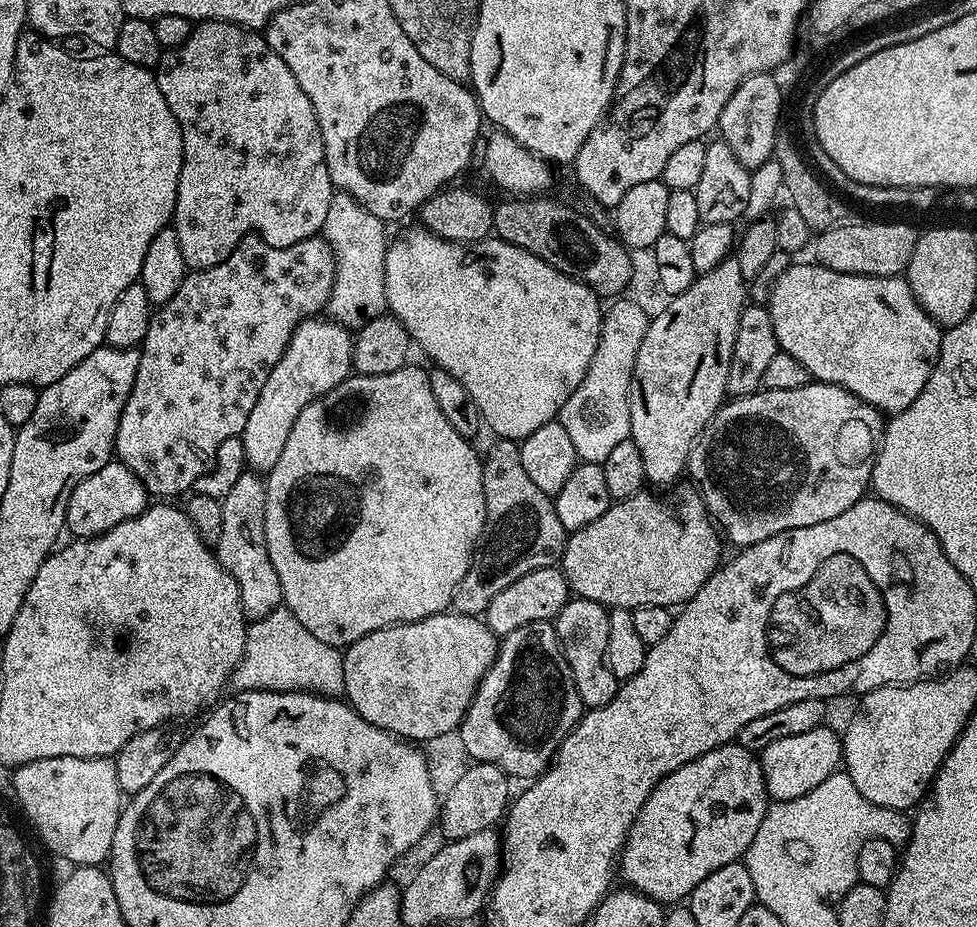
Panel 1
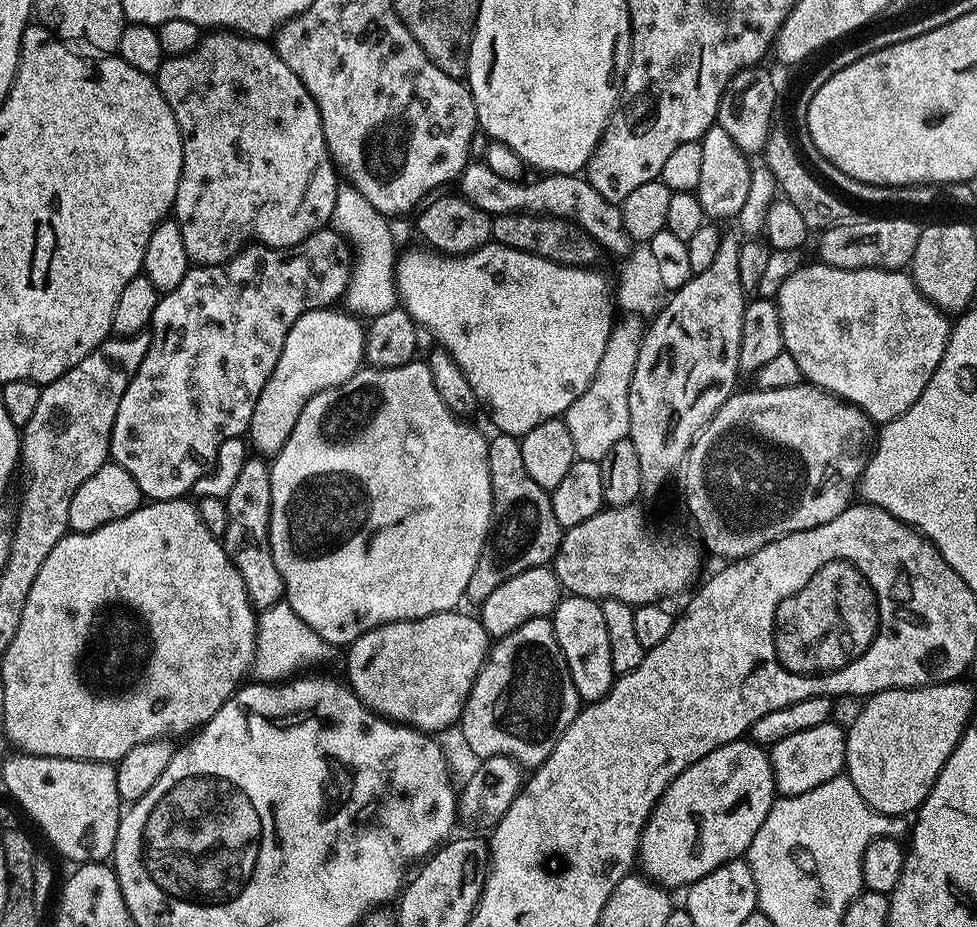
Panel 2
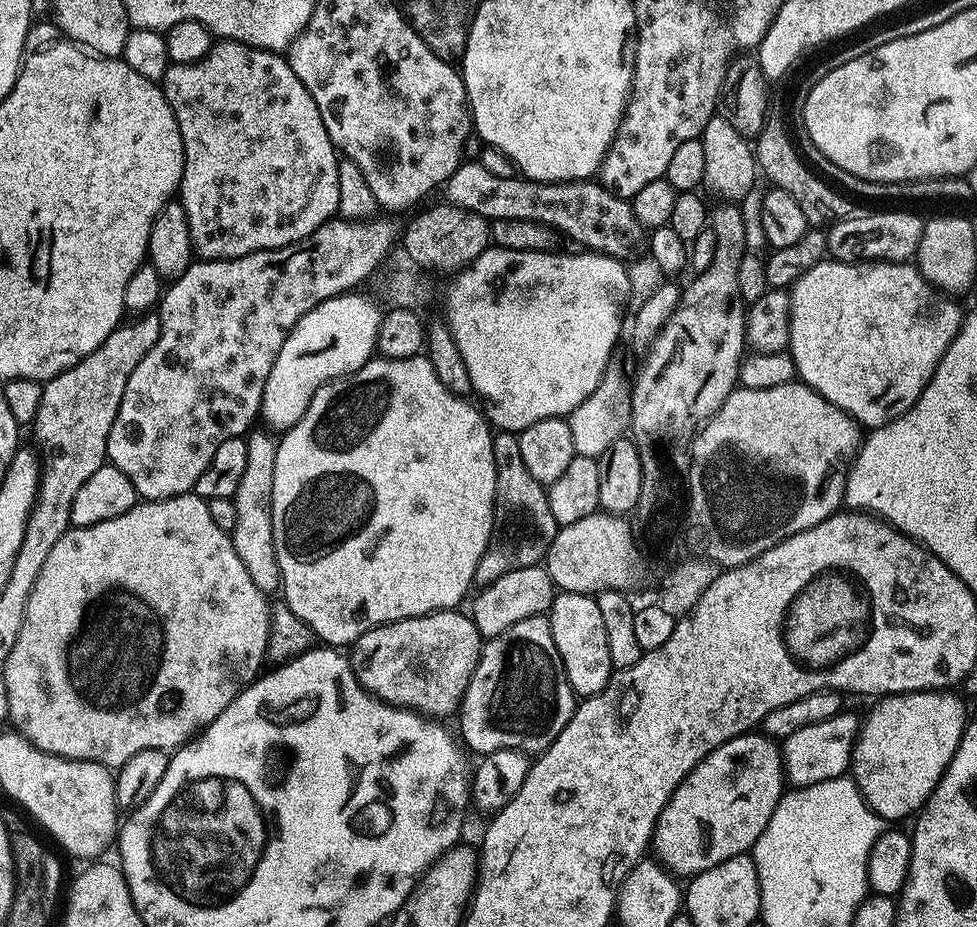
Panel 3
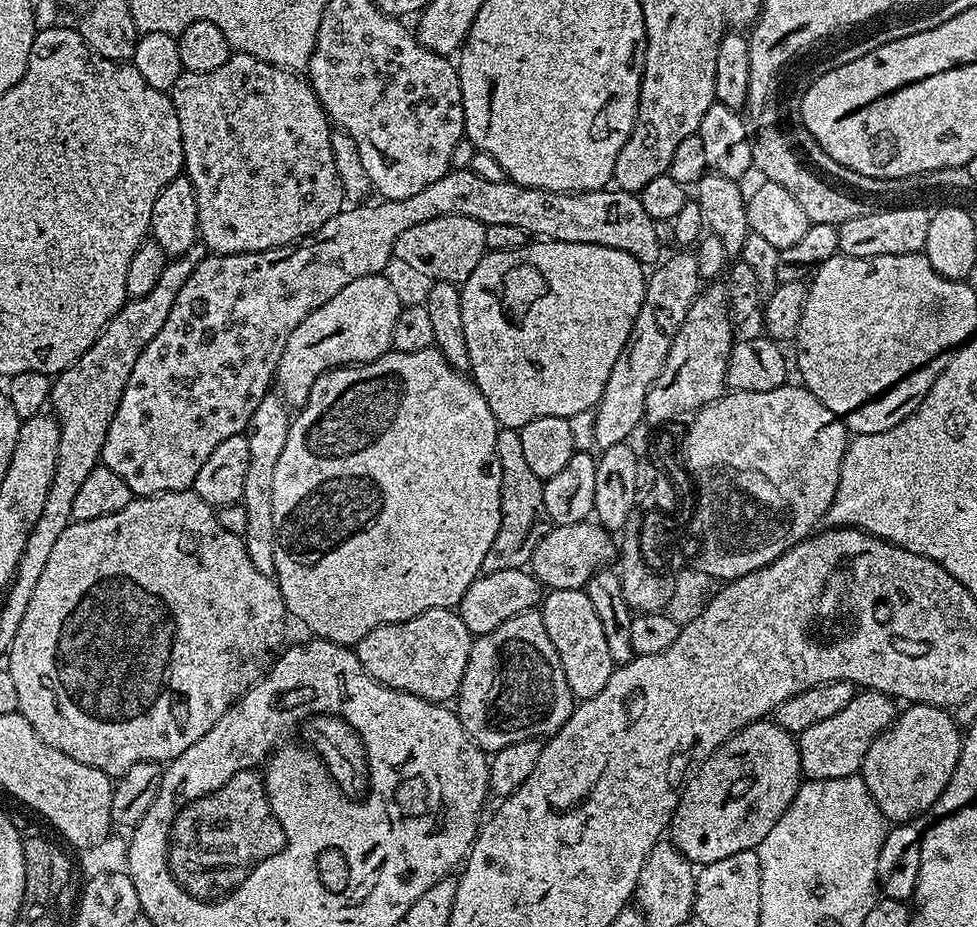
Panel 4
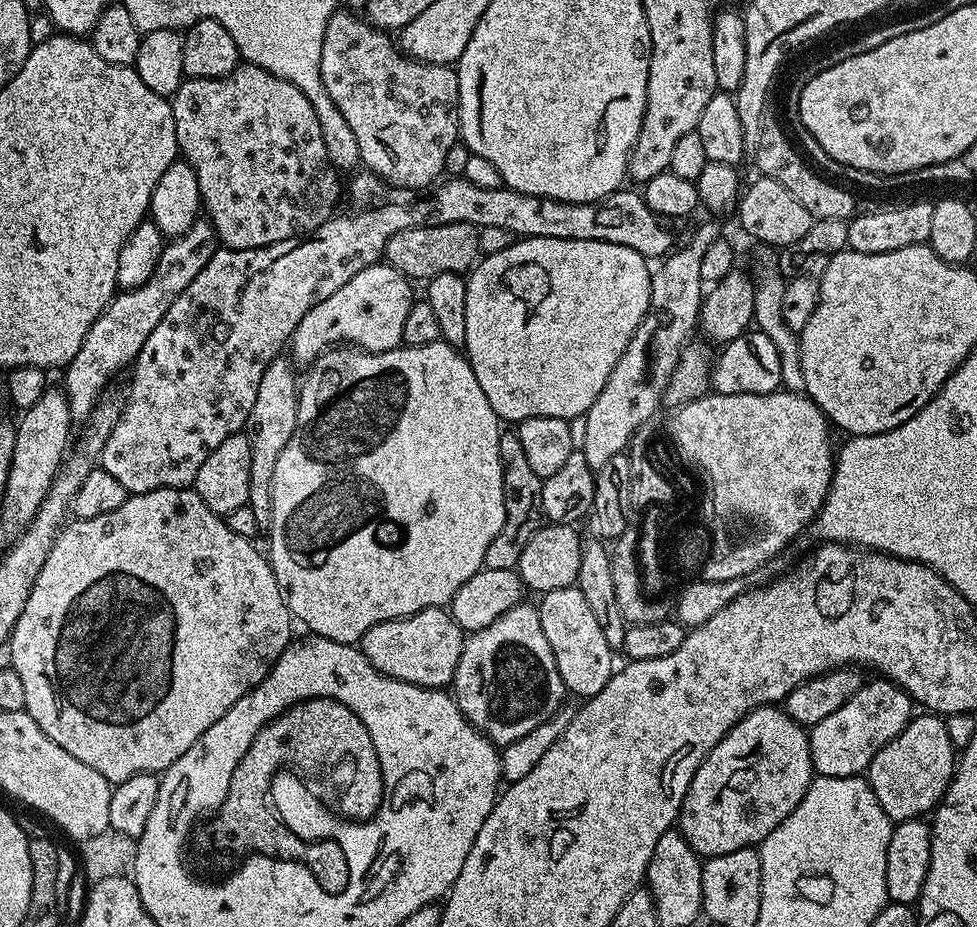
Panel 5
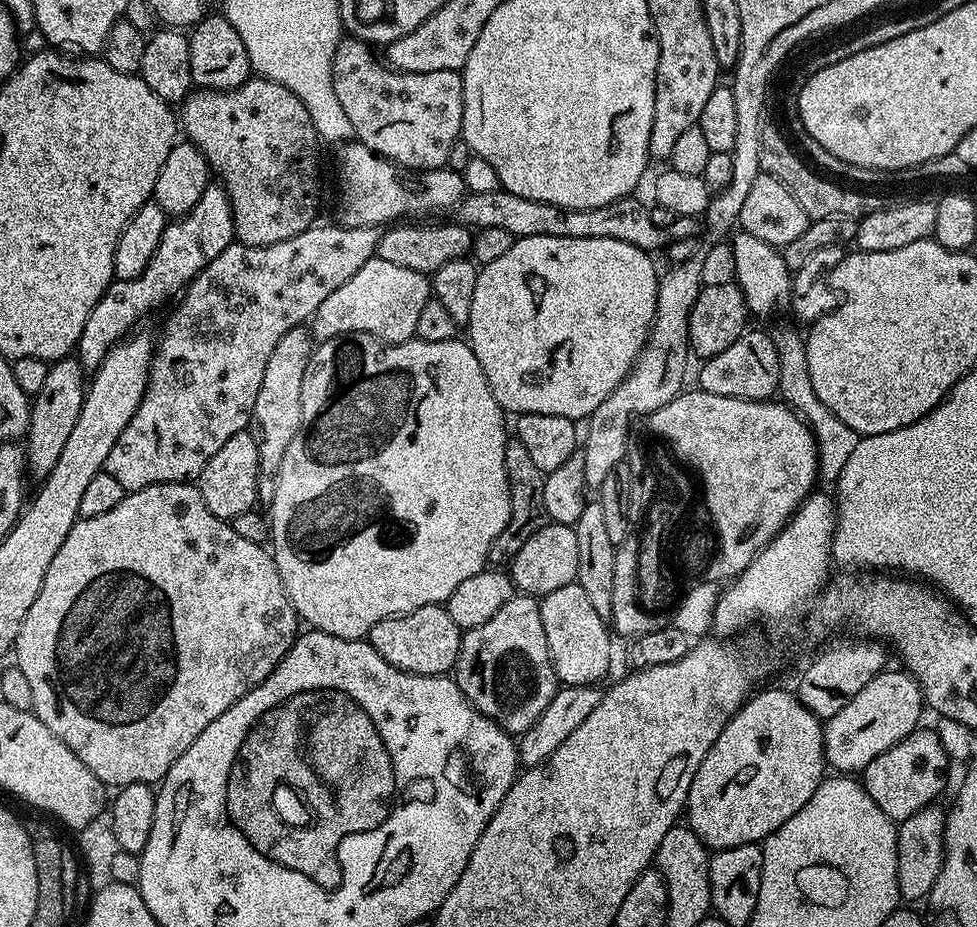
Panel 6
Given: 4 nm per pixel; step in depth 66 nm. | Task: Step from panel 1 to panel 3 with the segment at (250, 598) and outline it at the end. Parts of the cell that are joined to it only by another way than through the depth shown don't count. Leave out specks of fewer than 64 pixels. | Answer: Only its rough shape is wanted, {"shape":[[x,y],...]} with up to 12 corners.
{"shape":[[247,433],[232,497],[234,550],[266,594],[281,587],[272,499],[278,440]]}

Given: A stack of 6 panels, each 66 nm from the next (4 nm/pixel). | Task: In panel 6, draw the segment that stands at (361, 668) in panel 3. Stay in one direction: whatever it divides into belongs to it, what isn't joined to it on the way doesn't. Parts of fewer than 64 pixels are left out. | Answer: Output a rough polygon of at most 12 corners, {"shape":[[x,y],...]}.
{"shape":[[431,604],[378,622],[367,641],[404,672],[456,667],[462,630]]}

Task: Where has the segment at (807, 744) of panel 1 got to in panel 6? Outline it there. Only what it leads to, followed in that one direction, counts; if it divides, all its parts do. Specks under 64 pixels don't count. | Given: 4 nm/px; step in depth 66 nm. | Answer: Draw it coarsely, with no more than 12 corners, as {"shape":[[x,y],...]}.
{"shape":[[879,672],[823,721],[823,758],[860,774],[916,731],[924,695]]}

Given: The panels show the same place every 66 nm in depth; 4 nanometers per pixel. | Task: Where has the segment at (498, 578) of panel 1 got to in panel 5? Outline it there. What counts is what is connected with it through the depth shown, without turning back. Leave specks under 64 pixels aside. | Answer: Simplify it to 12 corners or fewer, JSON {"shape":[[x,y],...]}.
{"shape":[[515,431],[500,438],[506,522],[484,567],[510,570],[542,526],[543,479]]}

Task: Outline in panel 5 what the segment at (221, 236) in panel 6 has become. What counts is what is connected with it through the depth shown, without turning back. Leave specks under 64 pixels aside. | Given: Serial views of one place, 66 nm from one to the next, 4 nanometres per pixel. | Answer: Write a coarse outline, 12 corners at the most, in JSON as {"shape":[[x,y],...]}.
{"shape":[[204,218],[165,243],[147,282],[117,291],[63,373],[73,421],[136,363],[214,258]]}

